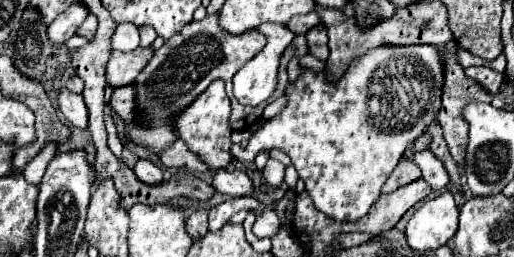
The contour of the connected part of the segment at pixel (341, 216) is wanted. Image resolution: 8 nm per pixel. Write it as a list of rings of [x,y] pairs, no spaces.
[[[380,44],[350,62],[342,78],[330,82],[326,76],[326,66],[318,72],[300,66],[298,80],[286,86],[288,104],[280,114],[266,120],[266,124],[250,136],[246,148],[232,146],[232,156],[238,162],[252,162],[258,152],[278,148],[286,152],[306,184],[306,192],[314,206],[328,218],[338,222],[356,222],[364,218],[374,202],[380,198],[380,190],[392,170],[402,160],[408,144],[422,136],[434,122],[442,108],[442,88],[444,88],[444,50],[432,44],[410,44],[394,46]]]

